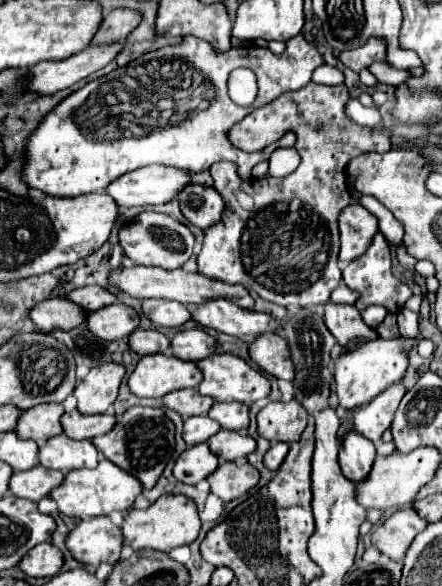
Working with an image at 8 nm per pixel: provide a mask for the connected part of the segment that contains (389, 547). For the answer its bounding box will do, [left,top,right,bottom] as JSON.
[372,508,426,560]

